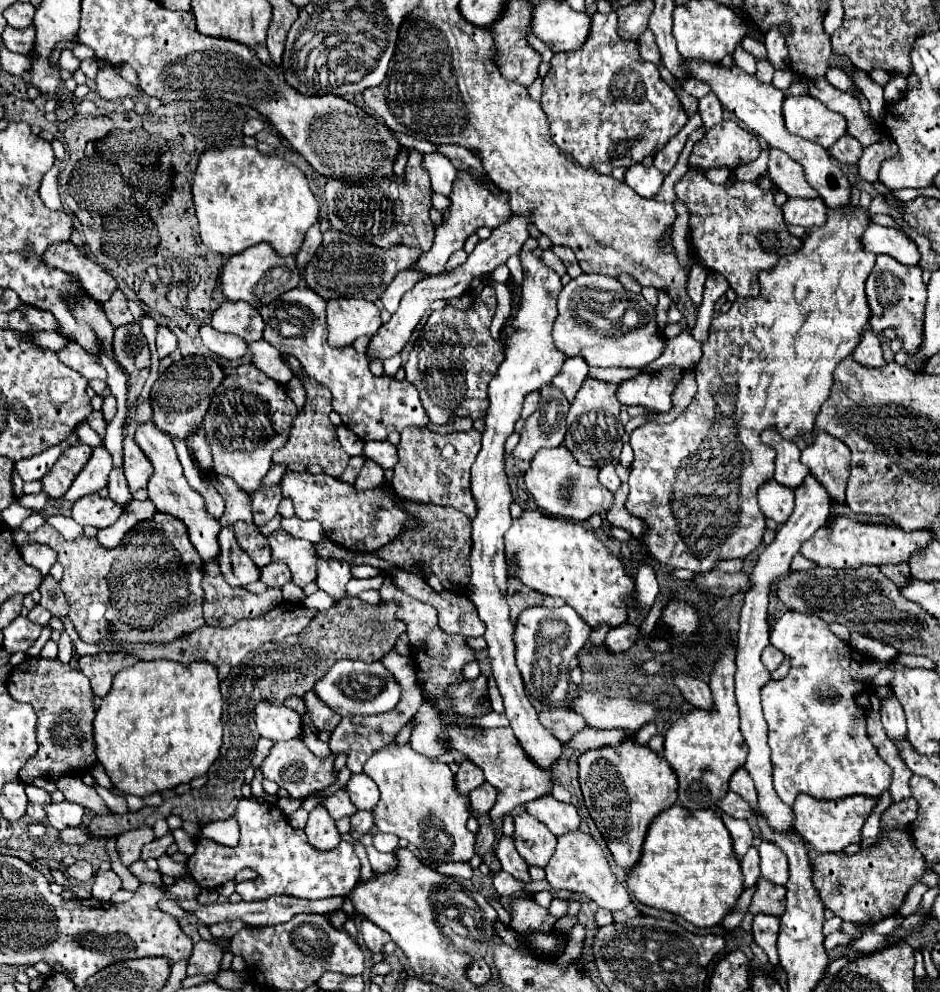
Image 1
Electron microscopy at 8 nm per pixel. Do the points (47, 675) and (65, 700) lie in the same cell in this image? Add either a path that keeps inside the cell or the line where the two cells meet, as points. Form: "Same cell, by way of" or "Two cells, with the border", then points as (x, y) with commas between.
Same cell, by way of (59, 686)

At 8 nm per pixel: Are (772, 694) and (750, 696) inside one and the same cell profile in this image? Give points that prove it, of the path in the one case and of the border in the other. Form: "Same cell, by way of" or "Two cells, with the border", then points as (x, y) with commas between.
Two cells, with the border (772, 680), (763, 687), (761, 701), (763, 715), (768, 725), (768, 744), (771, 750), (770, 758), (773, 764), (773, 774)

